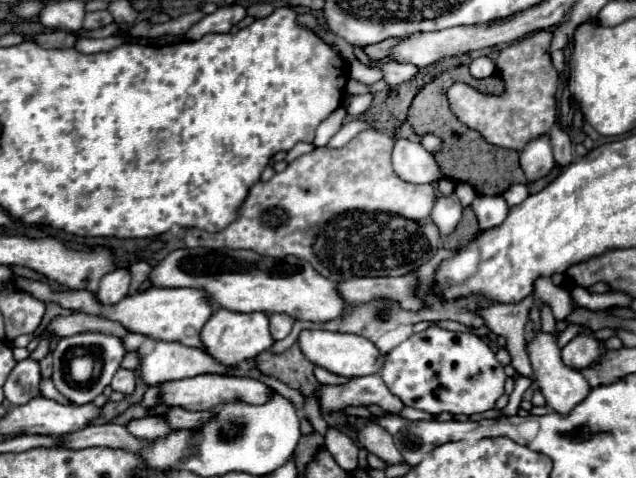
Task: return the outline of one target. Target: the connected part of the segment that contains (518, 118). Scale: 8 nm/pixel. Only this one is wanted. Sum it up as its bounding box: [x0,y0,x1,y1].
[448,31,558,151]

